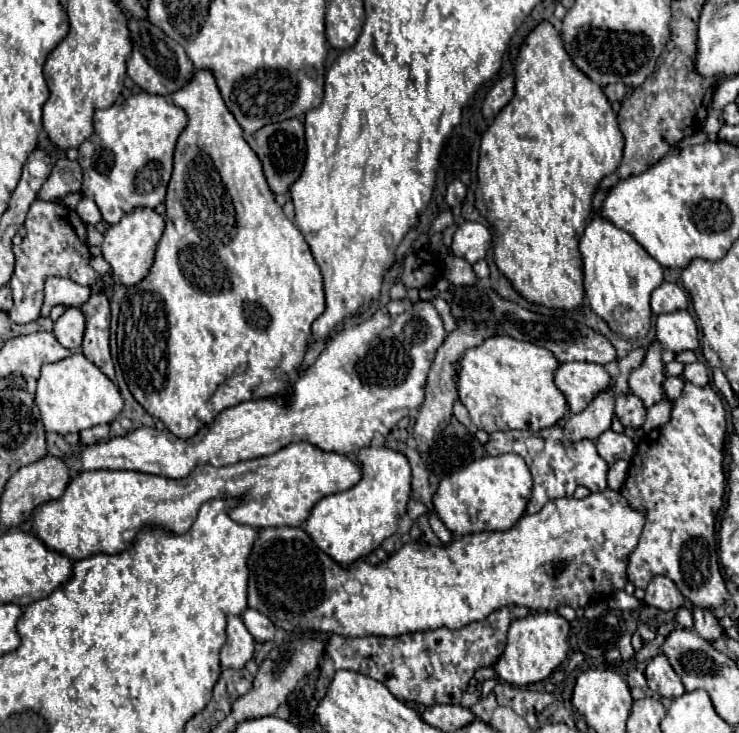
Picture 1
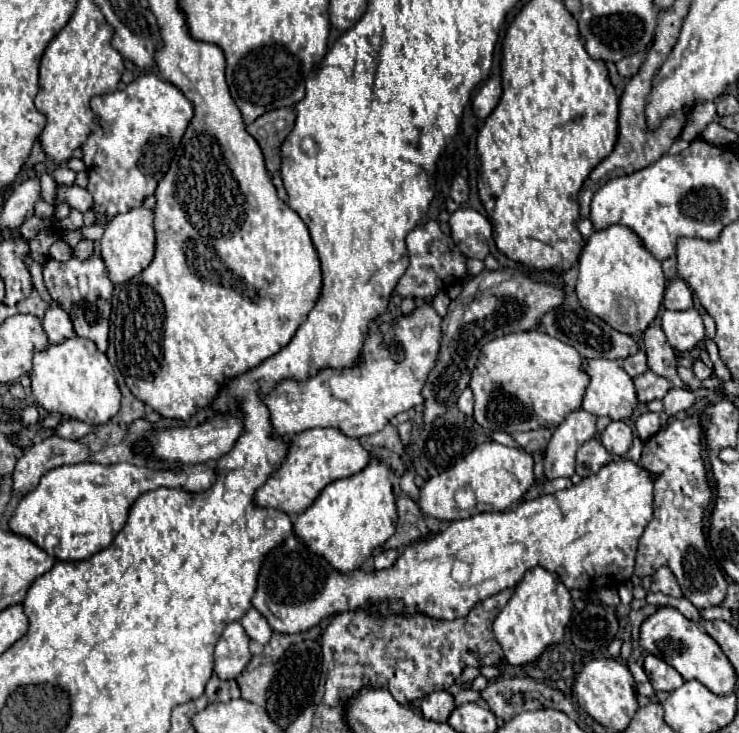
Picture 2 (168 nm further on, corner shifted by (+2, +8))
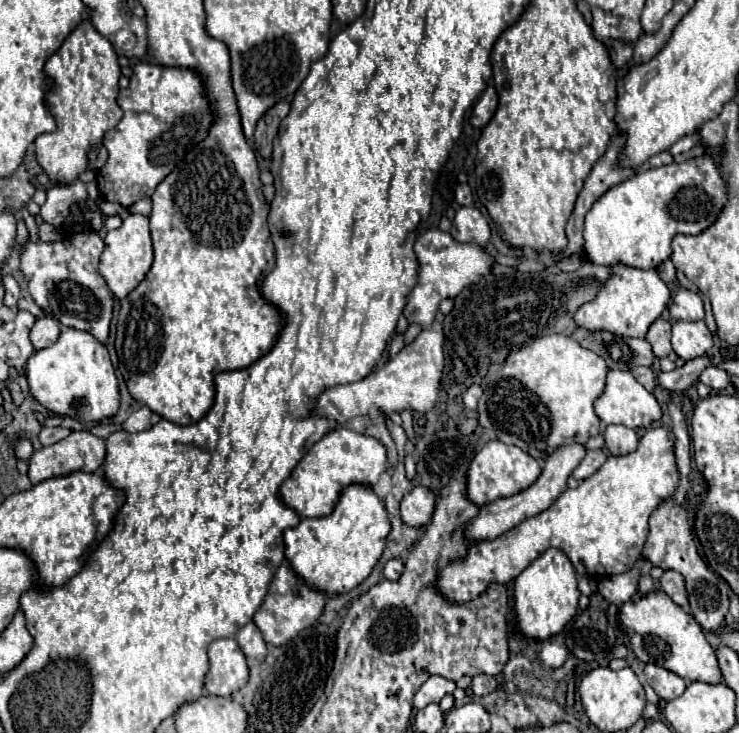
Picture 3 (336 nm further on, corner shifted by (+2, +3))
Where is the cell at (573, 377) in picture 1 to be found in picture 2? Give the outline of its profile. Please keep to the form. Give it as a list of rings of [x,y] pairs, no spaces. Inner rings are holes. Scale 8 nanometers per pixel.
[[[606,358],[586,360],[584,368],[586,368],[588,376],[590,376],[590,384],[586,388],[582,408],[586,412],[594,414],[594,416],[608,416],[610,420],[628,420],[638,408],[638,396],[636,396],[634,382],[626,374],[626,370],[618,362],[606,360]]]

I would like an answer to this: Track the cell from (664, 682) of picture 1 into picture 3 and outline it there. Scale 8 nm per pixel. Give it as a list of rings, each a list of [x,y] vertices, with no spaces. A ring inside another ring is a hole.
[[[646,665],[644,669],[644,675],[646,675],[646,681],[648,685],[656,691],[656,695],[664,701],[672,701],[676,697],[680,697],[686,689],[686,683],[682,677],[678,677],[676,673],[664,669],[664,667],[658,667],[658,665]]]

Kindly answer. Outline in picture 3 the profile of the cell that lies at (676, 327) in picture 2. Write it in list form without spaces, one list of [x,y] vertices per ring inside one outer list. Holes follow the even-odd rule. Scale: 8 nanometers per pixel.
[[[674,321],[672,347],[674,353],[686,361],[702,357],[712,347],[712,333],[704,321]]]

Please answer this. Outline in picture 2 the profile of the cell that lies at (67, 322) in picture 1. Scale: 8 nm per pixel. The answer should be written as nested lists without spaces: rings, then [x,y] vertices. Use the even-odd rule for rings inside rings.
[[[56,304],[46,310],[46,314],[42,318],[42,328],[44,328],[50,344],[58,344],[58,342],[64,342],[74,336],[70,316]]]

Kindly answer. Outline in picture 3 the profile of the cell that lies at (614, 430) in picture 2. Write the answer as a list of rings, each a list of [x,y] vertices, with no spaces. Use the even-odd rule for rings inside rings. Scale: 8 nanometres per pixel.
[[[608,425],[604,437],[606,437],[606,449],[612,455],[628,455],[634,453],[638,447],[636,431],[624,425]]]

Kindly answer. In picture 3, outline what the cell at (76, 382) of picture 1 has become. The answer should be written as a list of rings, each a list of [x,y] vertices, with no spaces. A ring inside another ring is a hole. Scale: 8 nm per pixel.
[[[64,327],[52,347],[40,349],[28,359],[26,379],[34,399],[56,415],[68,415],[80,423],[102,423],[118,411],[118,379],[108,351],[86,331]]]

